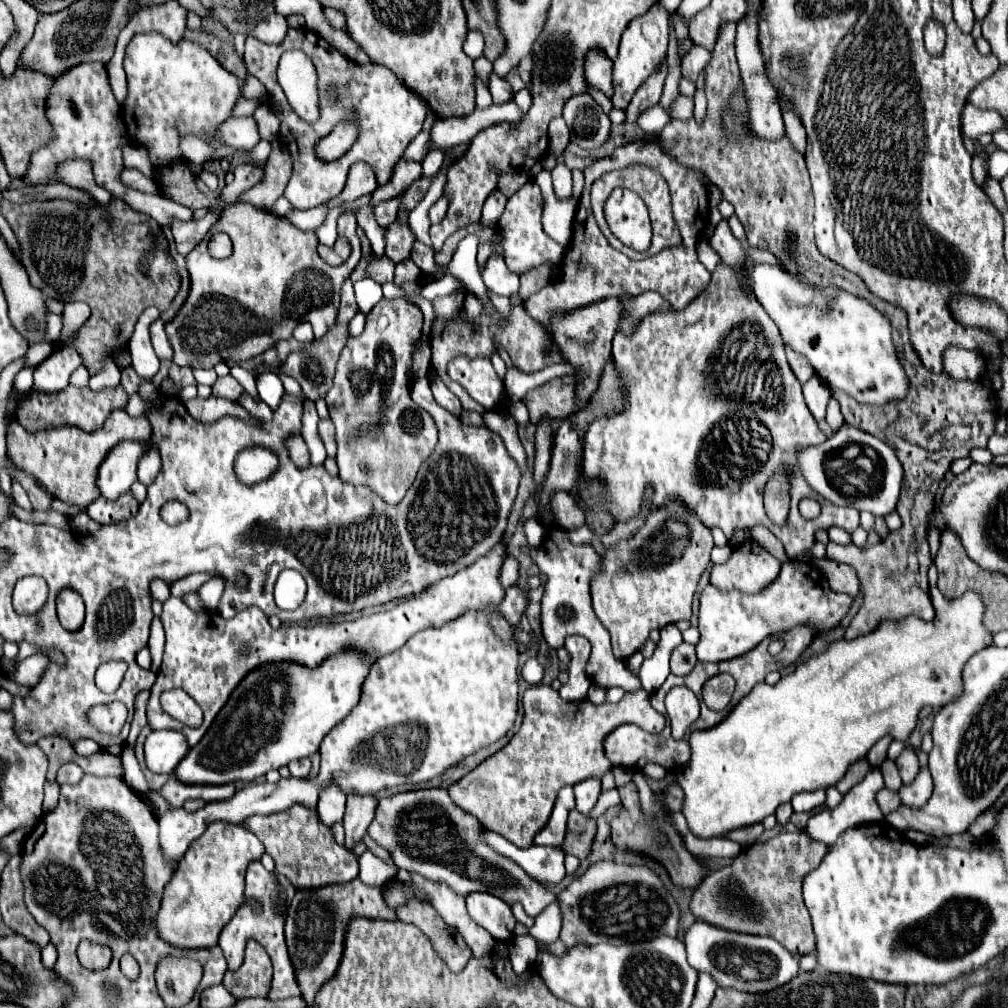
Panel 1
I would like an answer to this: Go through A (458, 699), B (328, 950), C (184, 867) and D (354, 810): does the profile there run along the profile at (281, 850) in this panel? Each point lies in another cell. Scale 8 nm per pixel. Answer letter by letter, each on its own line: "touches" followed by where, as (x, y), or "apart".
A: touches (279, 811)
B: touches (327, 885)
C: touches (255, 835)
D: touches (348, 849)

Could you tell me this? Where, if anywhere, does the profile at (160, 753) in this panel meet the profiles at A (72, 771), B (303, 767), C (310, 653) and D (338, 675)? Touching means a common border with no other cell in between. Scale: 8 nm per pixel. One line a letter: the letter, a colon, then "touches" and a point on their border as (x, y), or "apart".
A: apart
B: apart
C: touches (174, 730)
D: touches (181, 760)

